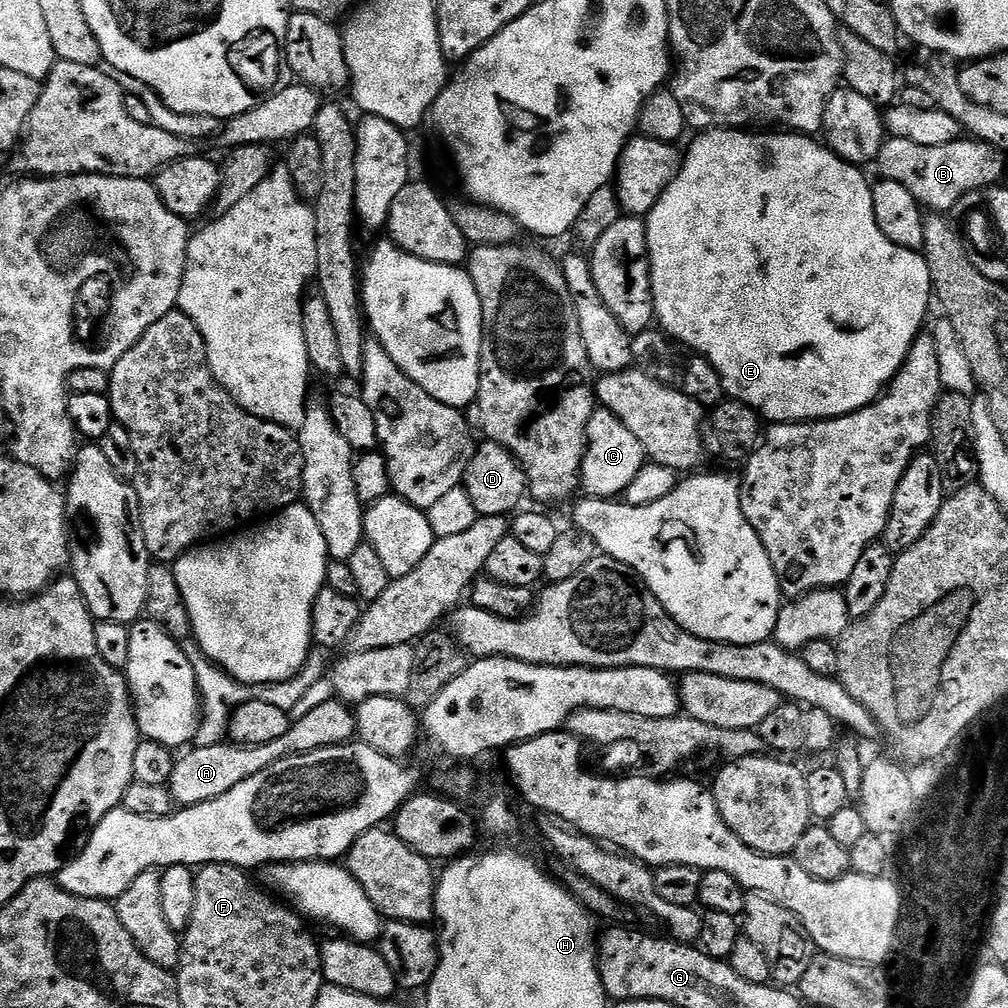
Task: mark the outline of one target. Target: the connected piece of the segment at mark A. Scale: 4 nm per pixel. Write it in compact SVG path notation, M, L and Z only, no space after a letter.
M331 699L314 705L309 712L301 711L300 720L293 719L286 734L282 734L282 738L276 739L275 742L266 742L262 746L242 746L225 742L205 748L189 747L183 753L185 756L180 756L175 763L172 777L166 785L172 793L173 801L177 805L193 808L195 804L210 802L214 798L222 798L222 794L230 794L230 790L234 790L234 786L239 786L241 782L246 782L246 778L254 778L254 774L262 774L262 770L270 770L270 766L286 758L353 743L358 736L355 711L343 700Z

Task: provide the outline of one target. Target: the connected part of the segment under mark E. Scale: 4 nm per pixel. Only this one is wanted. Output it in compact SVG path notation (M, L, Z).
M709 128L701 131L700 136L692 145L688 152L683 153L682 163L678 174L666 186L666 190L658 198L658 202L653 206L652 211L646 217L648 225L648 261L652 271L652 301L656 307L656 320L659 327L673 341L681 340L684 344L689 344L693 353L702 354L705 360L711 362L714 370L722 378L724 391L733 400L740 400L743 404L748 404L756 409L765 421L778 424L795 424L797 422L807 422L810 420L834 420L837 416L845 416L859 408L865 408L883 393L884 389L891 384L896 372L904 365L904 359L908 357L910 346L917 336L921 335L924 324L924 315L928 312L928 303L933 303L934 293L932 291L932 279L927 262L924 261L920 252L911 252L902 246L894 246L882 230L878 230L878 222L874 218L874 202L872 201L872 184L863 176L861 169L855 164L844 161L840 156L836 156L831 149L825 146L819 139L808 134L797 134L787 130L741 130L738 128Z

